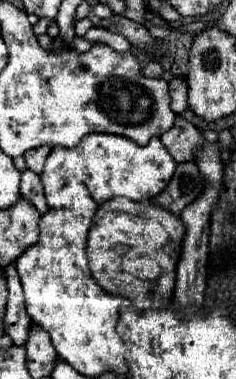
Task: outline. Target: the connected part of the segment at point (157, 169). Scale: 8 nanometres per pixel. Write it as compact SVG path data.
M91 132L89 136L83 136L83 140L75 148L63 148L63 146L53 148L45 160L45 170L41 174L41 180L45 184L51 174L59 174L59 176L73 174L89 188L97 204L113 196L145 200L157 196L169 184L175 166L177 162L173 160L173 156L169 156L159 136L153 136L153 140L149 140L147 146L139 146L133 144L133 140L125 140L125 136Z

